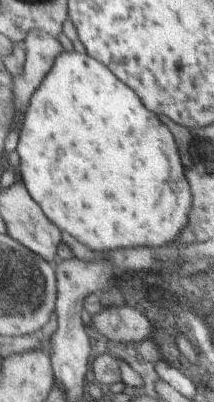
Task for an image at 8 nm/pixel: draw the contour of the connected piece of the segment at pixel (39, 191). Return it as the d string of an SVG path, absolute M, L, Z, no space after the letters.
M74 50L61 52L53 64L53 68L47 72L43 78L41 86L37 92L31 96L29 108L26 110L25 130L21 136L21 142L17 142L16 151L20 157L18 168L22 181L25 182L29 194L33 196L35 202L46 212L46 216L60 230L71 234L76 240L85 244L91 251L113 251L119 248L137 248L137 246L147 246L147 248L163 248L171 242L181 241L181 232L189 226L189 216L193 212L193 192L187 174L186 166L183 166L179 146L175 142L175 136L171 130L159 120L155 112L145 108L141 98L133 88L129 88L125 82L121 82L105 63L91 57L88 53L79 53Z

